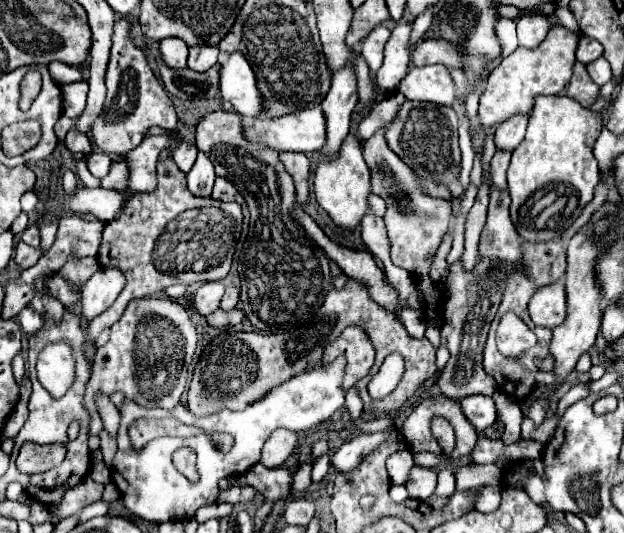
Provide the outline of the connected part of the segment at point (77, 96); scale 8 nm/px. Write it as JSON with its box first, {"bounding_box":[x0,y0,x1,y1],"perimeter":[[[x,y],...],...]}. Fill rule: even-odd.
{"bounding_box":[62,82,88,122],"perimeter":[[[72,82],[62,86],[62,110],[64,116],[72,118],[74,122],[82,116],[86,108],[86,94],[88,94],[88,84],[86,82]]]}

